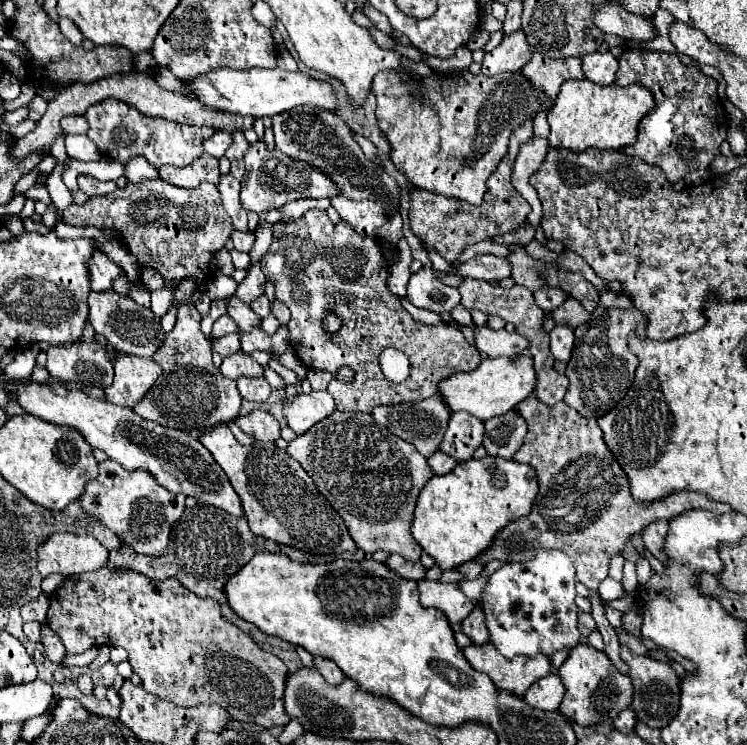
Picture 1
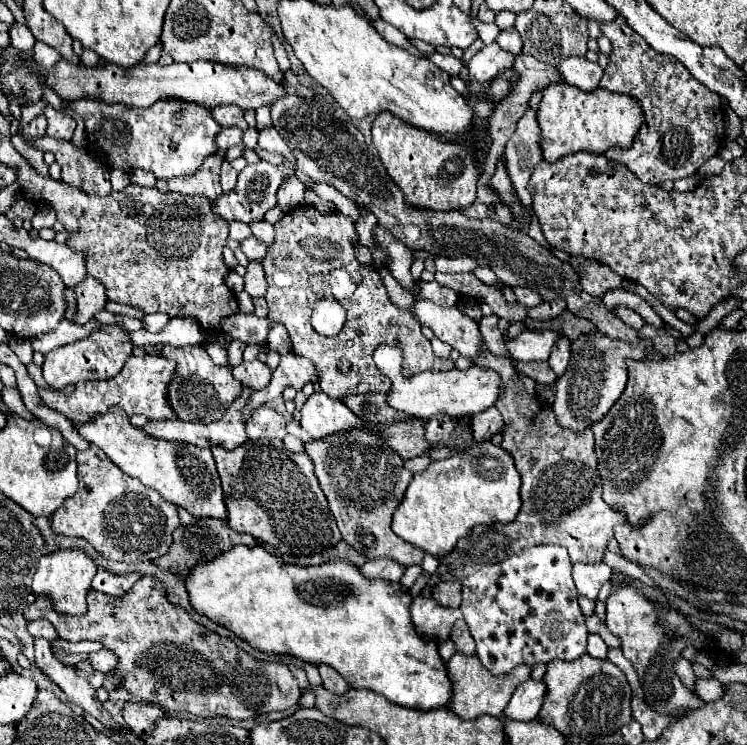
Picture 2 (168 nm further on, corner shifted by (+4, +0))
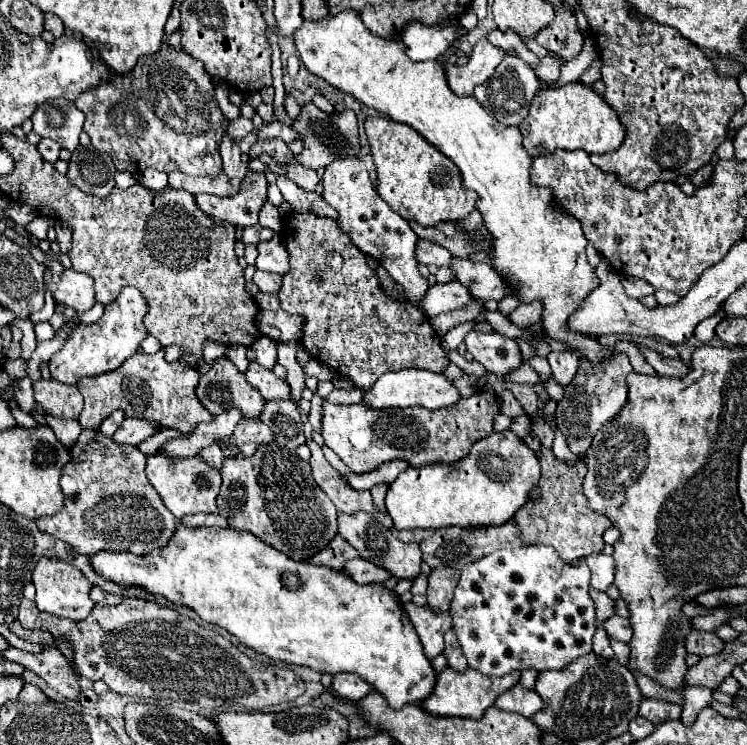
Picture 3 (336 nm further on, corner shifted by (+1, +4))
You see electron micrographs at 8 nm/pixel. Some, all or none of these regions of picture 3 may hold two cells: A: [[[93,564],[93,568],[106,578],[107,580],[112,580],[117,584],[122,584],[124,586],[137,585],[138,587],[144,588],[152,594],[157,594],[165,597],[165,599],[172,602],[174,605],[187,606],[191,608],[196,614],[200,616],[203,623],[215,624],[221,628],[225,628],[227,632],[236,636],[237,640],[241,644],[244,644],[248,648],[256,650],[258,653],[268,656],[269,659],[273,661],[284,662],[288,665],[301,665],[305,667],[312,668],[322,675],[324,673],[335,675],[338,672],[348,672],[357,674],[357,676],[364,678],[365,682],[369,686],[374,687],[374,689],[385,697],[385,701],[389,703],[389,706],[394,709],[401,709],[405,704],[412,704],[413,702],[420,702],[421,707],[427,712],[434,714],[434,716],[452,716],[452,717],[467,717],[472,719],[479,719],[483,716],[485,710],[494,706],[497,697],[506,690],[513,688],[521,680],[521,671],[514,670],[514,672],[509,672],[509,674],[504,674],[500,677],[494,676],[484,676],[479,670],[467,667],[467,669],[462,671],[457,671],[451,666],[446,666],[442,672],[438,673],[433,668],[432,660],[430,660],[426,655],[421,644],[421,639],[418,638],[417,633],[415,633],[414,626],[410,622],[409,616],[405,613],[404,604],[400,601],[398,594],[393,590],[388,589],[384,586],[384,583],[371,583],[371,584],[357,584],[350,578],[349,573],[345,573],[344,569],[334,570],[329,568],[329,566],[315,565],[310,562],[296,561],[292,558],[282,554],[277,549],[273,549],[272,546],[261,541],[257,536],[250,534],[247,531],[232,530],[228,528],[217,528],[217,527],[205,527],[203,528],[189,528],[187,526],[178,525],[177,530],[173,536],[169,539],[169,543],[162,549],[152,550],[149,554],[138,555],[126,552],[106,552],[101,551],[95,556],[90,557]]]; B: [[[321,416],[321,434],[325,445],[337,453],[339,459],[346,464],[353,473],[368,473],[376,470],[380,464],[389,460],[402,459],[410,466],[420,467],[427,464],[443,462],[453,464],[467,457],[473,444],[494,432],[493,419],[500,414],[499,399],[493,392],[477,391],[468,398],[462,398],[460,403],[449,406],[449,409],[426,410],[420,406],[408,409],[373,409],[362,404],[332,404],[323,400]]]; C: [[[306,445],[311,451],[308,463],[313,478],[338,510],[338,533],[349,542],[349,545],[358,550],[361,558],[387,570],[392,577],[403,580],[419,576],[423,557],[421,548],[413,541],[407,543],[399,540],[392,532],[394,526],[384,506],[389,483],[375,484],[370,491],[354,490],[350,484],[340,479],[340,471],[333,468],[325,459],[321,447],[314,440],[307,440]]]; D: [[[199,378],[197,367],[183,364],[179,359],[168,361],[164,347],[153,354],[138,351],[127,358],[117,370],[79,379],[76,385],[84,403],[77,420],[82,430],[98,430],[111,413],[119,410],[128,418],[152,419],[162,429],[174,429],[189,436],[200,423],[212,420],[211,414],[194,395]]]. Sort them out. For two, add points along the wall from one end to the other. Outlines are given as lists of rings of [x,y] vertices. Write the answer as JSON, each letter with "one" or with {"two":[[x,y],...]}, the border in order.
{"A":{"two":[[438,673],[432,691],[420,702]]},"B":"one","C":{"two":[[370,491],[373,505],[371,512],[338,513]]},"D":"one"}

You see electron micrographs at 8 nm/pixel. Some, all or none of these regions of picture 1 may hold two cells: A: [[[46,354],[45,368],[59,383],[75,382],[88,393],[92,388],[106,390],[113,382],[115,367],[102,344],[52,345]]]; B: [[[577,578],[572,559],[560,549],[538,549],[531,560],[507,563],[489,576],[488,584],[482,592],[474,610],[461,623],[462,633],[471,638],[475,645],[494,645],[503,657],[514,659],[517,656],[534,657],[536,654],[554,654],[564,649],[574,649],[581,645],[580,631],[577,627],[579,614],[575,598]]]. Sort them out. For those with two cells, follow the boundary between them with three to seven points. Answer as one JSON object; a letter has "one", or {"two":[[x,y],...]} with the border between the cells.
{"A":"one","B":{"two":[[476,603],[485,618],[489,642]]}}

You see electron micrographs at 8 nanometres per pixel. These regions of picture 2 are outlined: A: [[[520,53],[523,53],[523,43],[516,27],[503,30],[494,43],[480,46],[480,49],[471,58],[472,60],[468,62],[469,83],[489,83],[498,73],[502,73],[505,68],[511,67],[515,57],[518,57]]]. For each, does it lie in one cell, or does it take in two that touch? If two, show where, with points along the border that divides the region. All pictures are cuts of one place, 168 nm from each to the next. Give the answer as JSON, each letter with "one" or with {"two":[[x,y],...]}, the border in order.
{"A":{"two":[[494,41],[504,49],[514,57]]}}

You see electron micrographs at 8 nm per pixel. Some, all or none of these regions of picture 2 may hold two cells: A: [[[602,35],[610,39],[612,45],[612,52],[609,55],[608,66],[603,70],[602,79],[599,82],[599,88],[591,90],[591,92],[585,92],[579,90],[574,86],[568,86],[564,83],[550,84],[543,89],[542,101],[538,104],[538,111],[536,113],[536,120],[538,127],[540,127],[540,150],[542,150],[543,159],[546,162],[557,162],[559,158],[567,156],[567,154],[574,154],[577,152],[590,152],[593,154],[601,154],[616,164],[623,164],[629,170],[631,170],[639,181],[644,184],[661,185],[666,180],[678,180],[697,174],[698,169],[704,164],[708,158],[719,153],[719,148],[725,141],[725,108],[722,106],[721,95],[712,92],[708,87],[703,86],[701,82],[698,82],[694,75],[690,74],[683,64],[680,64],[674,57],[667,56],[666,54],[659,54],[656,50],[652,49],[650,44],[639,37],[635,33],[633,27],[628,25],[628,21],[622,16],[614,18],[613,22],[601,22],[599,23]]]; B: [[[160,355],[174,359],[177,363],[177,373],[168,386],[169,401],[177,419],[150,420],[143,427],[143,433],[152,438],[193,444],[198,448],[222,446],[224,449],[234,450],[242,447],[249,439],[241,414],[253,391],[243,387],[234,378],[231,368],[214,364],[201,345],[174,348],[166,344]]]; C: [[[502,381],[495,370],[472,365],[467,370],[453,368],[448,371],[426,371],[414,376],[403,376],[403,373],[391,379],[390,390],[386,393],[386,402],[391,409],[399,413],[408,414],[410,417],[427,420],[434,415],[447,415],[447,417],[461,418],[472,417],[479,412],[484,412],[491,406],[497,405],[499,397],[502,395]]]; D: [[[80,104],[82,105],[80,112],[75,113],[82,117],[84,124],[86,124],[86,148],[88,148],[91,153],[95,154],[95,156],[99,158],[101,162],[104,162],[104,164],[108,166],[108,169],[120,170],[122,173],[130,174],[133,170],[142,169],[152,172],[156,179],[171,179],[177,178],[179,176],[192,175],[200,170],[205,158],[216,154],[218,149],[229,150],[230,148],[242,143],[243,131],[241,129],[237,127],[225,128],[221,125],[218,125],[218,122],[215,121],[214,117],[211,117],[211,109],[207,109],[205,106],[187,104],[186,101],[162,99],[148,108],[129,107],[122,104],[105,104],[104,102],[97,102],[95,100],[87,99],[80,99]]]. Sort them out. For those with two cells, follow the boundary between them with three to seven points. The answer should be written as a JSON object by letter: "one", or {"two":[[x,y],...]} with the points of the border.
{"A":{"two":[[599,87],[630,95],[637,101],[643,116],[628,147],[613,146],[602,154]]},"B":{"two":[[243,387],[240,395],[216,421],[202,423],[177,419]]},"C":"one","D":{"two":[[223,127],[214,136],[214,143],[219,148]]}}

